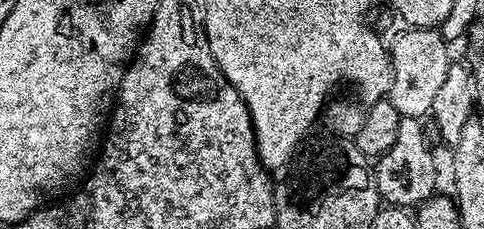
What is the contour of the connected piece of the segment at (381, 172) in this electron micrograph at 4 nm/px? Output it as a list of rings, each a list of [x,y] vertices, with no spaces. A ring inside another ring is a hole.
[[[402,117],[399,135],[395,135],[395,143],[391,143],[391,147],[381,157],[376,158],[372,166],[371,172],[373,181],[377,184],[377,194],[386,206],[416,207],[438,192],[437,161],[433,158],[429,137],[421,125],[424,125],[422,118]]]

